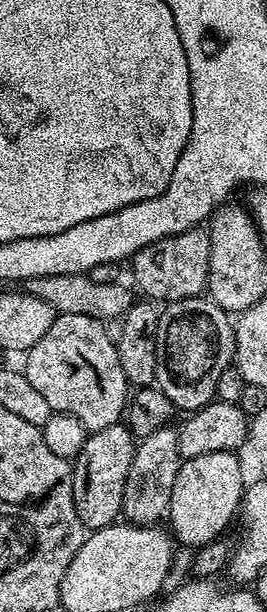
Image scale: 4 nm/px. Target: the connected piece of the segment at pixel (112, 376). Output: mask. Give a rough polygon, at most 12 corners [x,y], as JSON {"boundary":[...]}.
{"boundary":[[57,314],[23,356],[53,413],[89,433],[130,384],[103,322]]}

